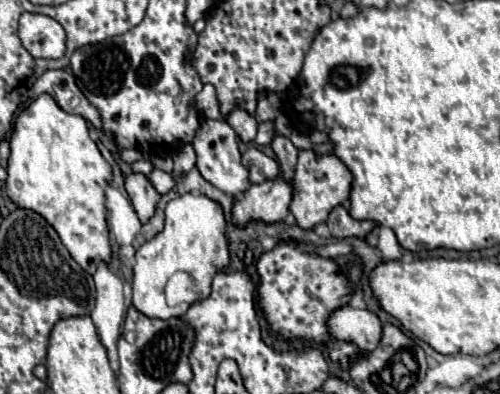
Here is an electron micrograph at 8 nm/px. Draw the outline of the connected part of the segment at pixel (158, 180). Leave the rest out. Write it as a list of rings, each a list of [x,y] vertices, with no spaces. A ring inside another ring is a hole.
[[[152,169],[146,177],[150,179],[150,183],[154,185],[154,189],[156,189],[158,193],[168,193],[168,191],[176,185],[174,179],[172,179],[168,173],[160,171],[160,169]]]

